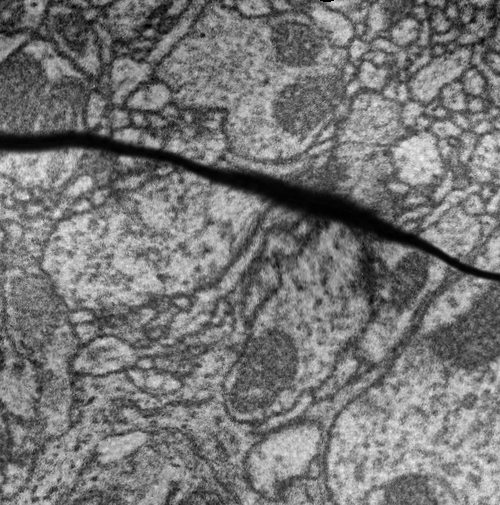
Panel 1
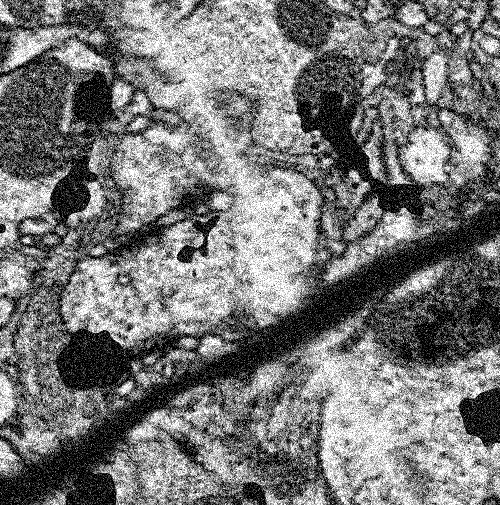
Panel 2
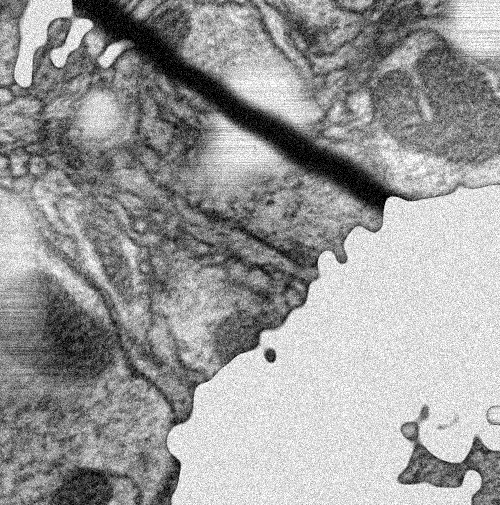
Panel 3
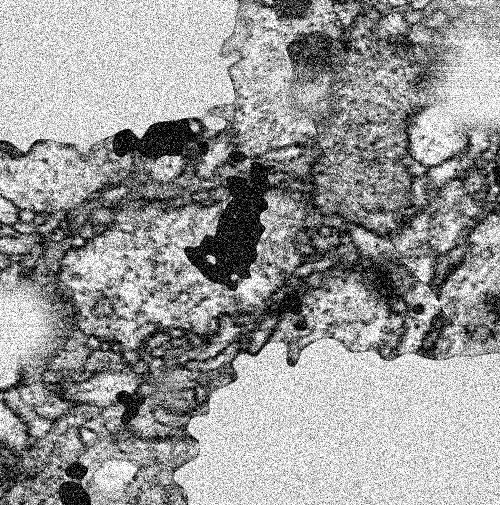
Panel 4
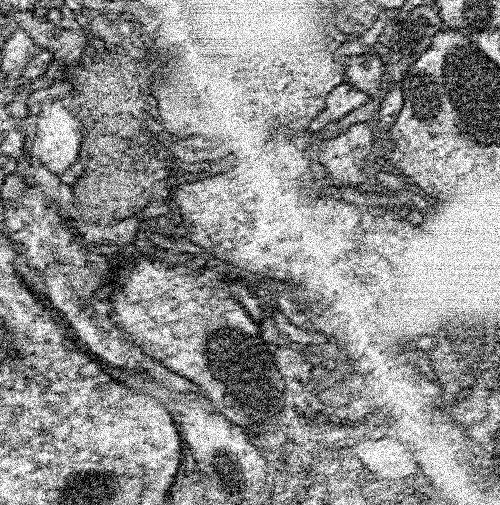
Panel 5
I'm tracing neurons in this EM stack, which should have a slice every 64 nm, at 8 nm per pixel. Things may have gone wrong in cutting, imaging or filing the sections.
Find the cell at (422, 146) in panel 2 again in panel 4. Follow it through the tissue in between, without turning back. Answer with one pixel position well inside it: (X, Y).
(438, 134)

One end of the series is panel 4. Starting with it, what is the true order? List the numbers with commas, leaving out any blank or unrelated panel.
4, 5, 1, 3, 2

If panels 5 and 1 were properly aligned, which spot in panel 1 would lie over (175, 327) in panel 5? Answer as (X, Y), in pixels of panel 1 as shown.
(320, 330)

